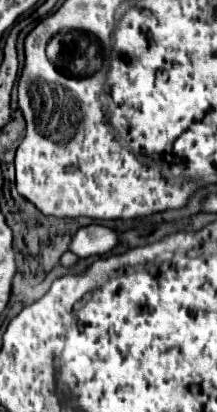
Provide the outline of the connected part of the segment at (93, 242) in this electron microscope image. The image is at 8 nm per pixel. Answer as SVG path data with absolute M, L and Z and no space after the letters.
M88 225L80 227L76 235L72 235L70 251L78 257L92 257L92 255L104 255L108 253L118 241L118 235L102 225Z

